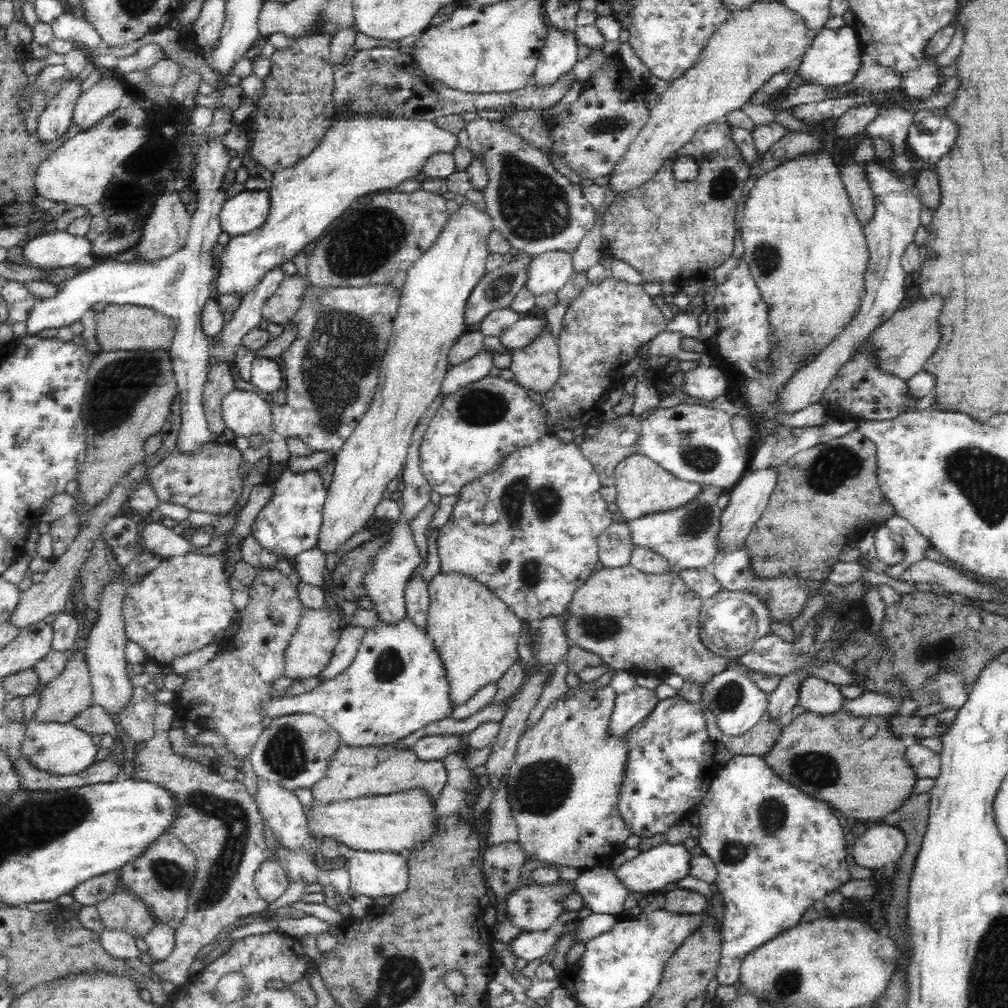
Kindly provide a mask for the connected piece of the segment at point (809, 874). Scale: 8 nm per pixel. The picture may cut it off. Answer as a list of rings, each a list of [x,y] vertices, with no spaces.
[[[734,756],[728,760],[726,766],[720,766],[718,774],[714,776],[712,780],[712,786],[708,790],[708,794],[702,798],[702,802],[696,806],[696,812],[700,814],[700,838],[698,840],[698,846],[704,850],[704,854],[708,858],[714,860],[716,868],[718,868],[718,878],[716,878],[716,884],[718,884],[718,896],[720,900],[724,902],[726,906],[726,912],[724,912],[724,922],[720,926],[722,930],[722,950],[720,950],[720,966],[718,966],[718,974],[716,974],[716,980],[720,986],[730,986],[730,984],[736,984],[740,980],[740,970],[742,970],[742,962],[744,958],[748,958],[748,954],[752,954],[756,948],[760,948],[762,944],[766,944],[768,940],[776,938],[780,932],[786,932],[788,928],[800,924],[804,912],[814,904],[814,902],[822,902],[830,892],[838,892],[840,886],[844,886],[846,882],[852,880],[852,874],[850,874],[850,866],[846,864],[846,838],[844,838],[844,830],[840,826],[840,818],[836,818],[832,814],[832,808],[822,802],[822,800],[816,800],[808,794],[804,794],[802,790],[794,788],[792,784],[784,782],[772,768],[768,768],[768,764],[764,762],[764,758],[758,758],[758,756]]]

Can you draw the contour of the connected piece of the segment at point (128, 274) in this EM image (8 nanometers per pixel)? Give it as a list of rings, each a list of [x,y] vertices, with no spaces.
[[[214,110],[214,120],[208,128],[200,130],[208,140],[202,142],[196,156],[194,184],[192,190],[198,196],[198,210],[192,214],[190,232],[186,246],[160,262],[118,262],[106,260],[104,264],[96,264],[92,270],[78,272],[72,280],[64,282],[64,288],[58,296],[50,300],[38,300],[34,306],[28,324],[28,334],[38,336],[46,328],[62,328],[78,322],[86,310],[90,310],[98,302],[118,304],[118,306],[142,306],[152,308],[174,320],[176,338],[170,346],[170,358],[174,366],[174,376],[180,390],[180,410],[182,410],[182,426],[176,440],[176,448],[184,454],[196,450],[198,446],[214,440],[214,434],[208,430],[206,410],[202,404],[204,386],[208,382],[210,372],[210,350],[212,342],[204,334],[202,328],[202,310],[208,298],[212,298],[212,282],[216,282],[216,260],[212,248],[218,244],[218,236],[224,232],[220,224],[220,212],[226,204],[224,178],[230,170],[230,154],[224,146],[224,134],[234,126],[234,112]]]

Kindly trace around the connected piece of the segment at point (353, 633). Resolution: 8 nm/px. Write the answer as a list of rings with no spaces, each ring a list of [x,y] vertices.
[[[346,626],[346,630],[340,636],[340,642],[334,650],[334,656],[330,660],[330,664],[326,666],[326,670],[320,674],[320,680],[330,682],[334,680],[338,674],[342,674],[344,670],[348,670],[348,666],[354,662],[354,658],[358,656],[358,650],[362,646],[366,630],[364,628],[356,628],[356,626]]]

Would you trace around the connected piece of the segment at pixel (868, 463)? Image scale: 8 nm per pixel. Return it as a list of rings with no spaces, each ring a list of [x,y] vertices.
[[[852,430],[846,436],[830,438],[804,452],[794,454],[790,460],[778,466],[778,484],[770,496],[768,508],[746,536],[746,548],[752,556],[752,570],[760,578],[778,578],[788,570],[800,578],[828,580],[832,566],[840,562],[840,550],[856,544],[860,536],[868,534],[876,522],[884,522],[896,514],[892,502],[882,494],[876,474],[876,444],[870,442],[860,430]]]

